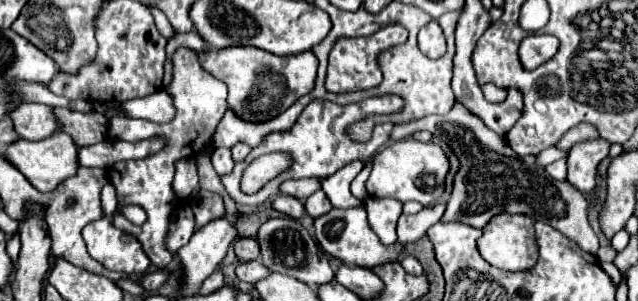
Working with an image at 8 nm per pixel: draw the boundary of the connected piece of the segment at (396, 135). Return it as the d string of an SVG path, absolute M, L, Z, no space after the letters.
M455 102L453 110L445 116L427 116L395 126L391 140L401 140L417 130L427 130L433 136L445 140L461 162L461 168L455 176L453 194L449 198L449 208L445 210L441 222L461 222L471 224L473 228L483 228L499 212L527 214L533 220L551 224L567 238L575 240L587 254L597 254L599 240L587 222L587 202L583 194L571 184L557 182L551 176L547 180L543 166L535 164L535 156L519 156L513 152L505 138L489 130L483 122L479 122L479 118L471 116L463 104Z

